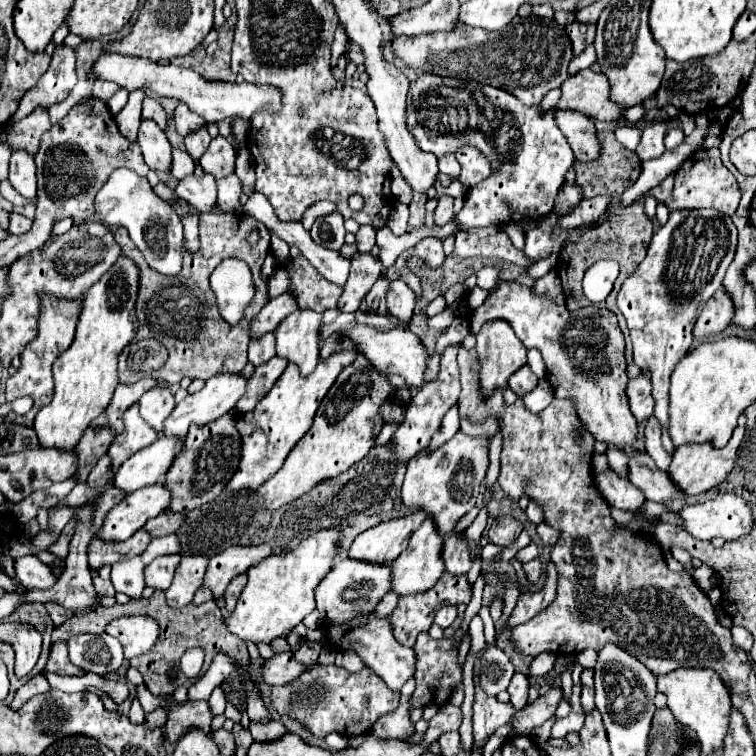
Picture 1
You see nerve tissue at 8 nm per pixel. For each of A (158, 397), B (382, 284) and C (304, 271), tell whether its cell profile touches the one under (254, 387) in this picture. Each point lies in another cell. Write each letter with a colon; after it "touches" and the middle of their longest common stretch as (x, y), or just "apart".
A: apart
B: apart
C: apart

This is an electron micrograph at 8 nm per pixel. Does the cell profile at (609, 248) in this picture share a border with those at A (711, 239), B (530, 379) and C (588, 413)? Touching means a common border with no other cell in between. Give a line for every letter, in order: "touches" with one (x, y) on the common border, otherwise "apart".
A: touches (630, 274)
B: apart
C: touches (594, 307)

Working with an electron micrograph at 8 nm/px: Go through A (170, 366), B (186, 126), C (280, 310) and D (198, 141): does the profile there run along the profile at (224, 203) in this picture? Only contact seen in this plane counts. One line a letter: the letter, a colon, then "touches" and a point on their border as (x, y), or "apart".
A: touches (230, 213)
B: apart
C: apart
D: apart

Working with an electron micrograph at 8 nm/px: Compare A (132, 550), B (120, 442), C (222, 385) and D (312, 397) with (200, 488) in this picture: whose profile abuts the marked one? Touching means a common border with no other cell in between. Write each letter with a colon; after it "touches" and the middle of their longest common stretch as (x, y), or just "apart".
A: apart
B: apart
C: touches (206, 424)
D: touches (240, 453)

